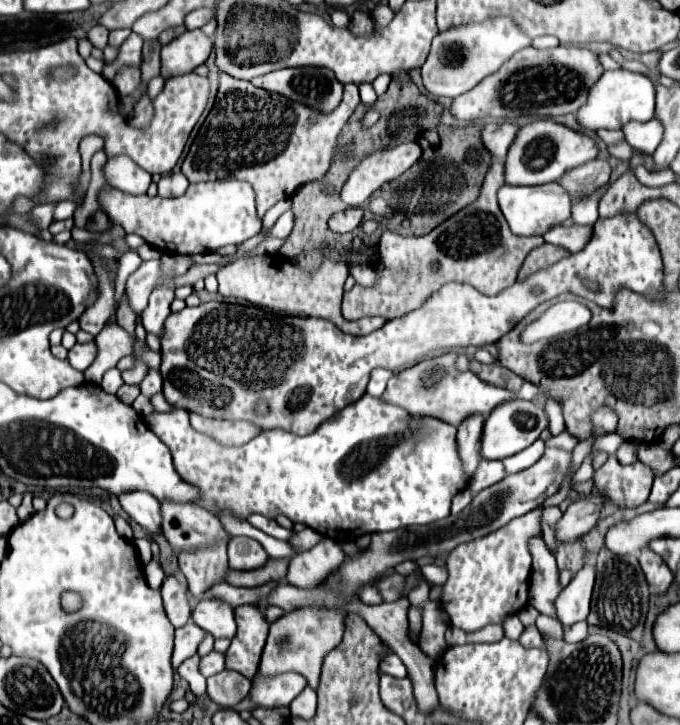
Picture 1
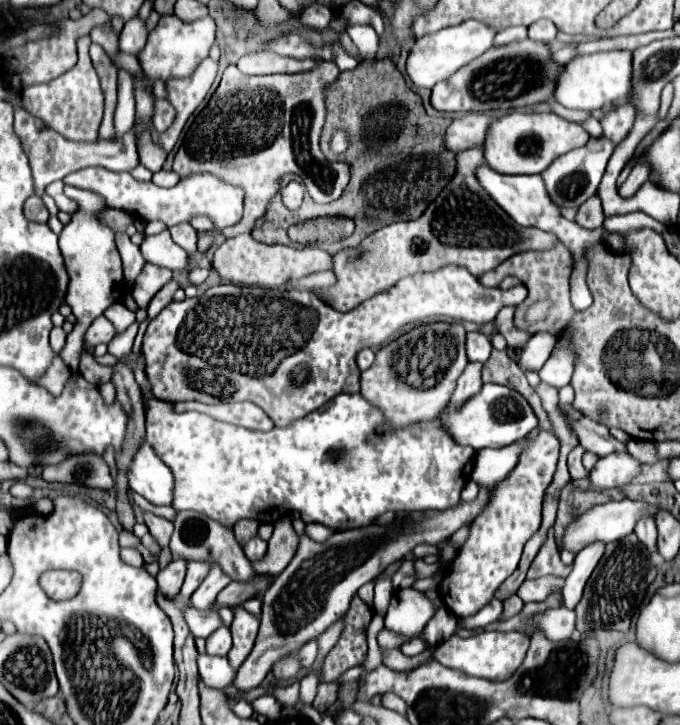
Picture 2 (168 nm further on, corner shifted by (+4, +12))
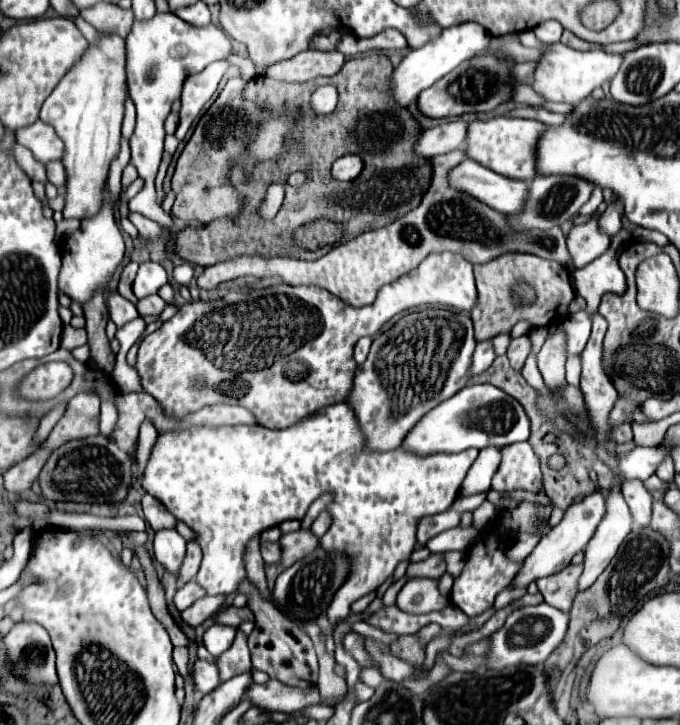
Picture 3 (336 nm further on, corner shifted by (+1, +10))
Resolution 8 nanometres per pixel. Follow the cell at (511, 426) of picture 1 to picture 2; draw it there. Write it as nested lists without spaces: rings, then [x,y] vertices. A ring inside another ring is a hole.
[[[484,384],[482,390],[472,396],[468,404],[464,404],[464,408],[452,408],[452,404],[448,404],[438,420],[444,424],[444,430],[452,436],[452,440],[462,446],[472,446],[474,450],[504,448],[526,438],[538,426],[538,418],[534,416],[526,398],[500,384]]]

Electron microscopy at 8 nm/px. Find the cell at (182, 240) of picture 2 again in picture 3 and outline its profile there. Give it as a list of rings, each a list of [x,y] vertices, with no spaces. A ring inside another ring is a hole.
[[[155,14],[151,22],[135,22],[127,36],[127,88],[129,96],[137,108],[137,126],[131,136],[131,164],[137,168],[139,178],[143,178],[141,192],[129,202],[129,212],[139,212],[145,218],[169,228],[173,218],[157,206],[153,180],[157,176],[161,156],[163,156],[163,122],[171,112],[171,104],[179,98],[183,82],[189,74],[201,72],[215,60],[231,54],[231,42],[219,26],[191,26],[177,18],[175,14]]]

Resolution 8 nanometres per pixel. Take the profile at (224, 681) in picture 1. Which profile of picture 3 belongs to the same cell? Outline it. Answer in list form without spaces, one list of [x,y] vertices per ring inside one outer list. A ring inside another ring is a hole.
[[[197,660],[193,664],[193,678],[195,678],[195,686],[201,694],[209,694],[211,690],[215,690],[221,684],[217,664],[207,662],[207,660]]]

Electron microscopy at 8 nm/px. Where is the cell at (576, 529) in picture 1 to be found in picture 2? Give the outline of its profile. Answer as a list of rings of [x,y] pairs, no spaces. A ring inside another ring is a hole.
[[[616,452],[612,456],[598,458],[596,466],[590,472],[592,488],[622,488],[624,484],[630,484],[642,470],[642,464],[630,456],[628,452]]]

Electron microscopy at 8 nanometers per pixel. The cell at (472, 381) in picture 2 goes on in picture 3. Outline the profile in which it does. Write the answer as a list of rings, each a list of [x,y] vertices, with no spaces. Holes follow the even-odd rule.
[[[489,340],[479,342],[479,344],[477,344],[477,348],[475,348],[475,354],[473,354],[471,374],[473,374],[473,376],[483,374],[483,372],[491,366],[491,362],[493,362],[493,360],[495,360],[495,354],[493,354],[493,348],[491,348]]]

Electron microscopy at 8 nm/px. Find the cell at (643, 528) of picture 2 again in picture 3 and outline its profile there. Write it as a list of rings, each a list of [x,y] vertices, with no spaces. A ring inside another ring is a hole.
[[[625,482],[623,484],[623,498],[631,510],[633,524],[637,528],[649,528],[651,526],[651,494],[643,486],[643,482]]]

